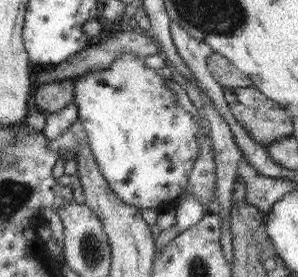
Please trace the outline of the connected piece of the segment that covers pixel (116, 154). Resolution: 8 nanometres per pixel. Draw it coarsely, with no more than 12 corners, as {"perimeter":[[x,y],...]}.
{"perimeter":[[123,52],[72,102],[121,201],[183,196],[196,117]]}

